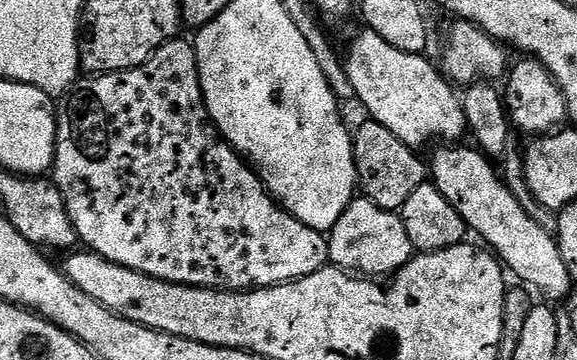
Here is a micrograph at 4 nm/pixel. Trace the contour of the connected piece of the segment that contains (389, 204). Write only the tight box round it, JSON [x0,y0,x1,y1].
[353,120,429,211]

